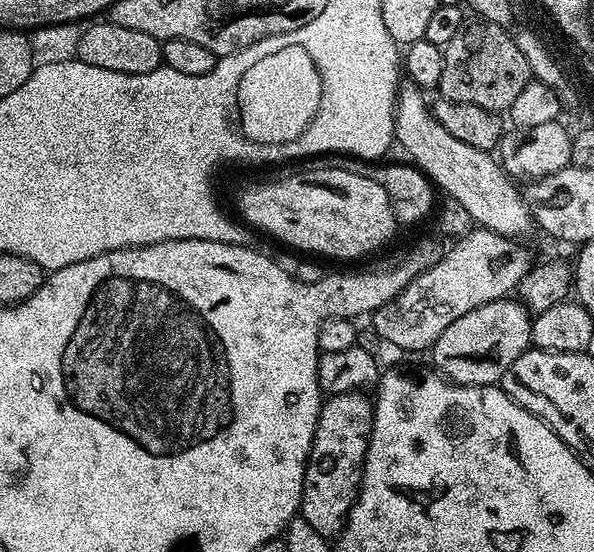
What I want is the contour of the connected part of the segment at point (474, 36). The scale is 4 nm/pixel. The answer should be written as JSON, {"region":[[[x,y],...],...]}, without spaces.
{"region":[[[479,19],[464,24],[462,31],[458,31],[458,35],[443,46],[439,96],[454,103],[470,103],[497,115],[507,111],[515,97],[522,92],[522,87],[533,80],[530,65],[518,49],[515,36],[508,32],[505,26]]]}

